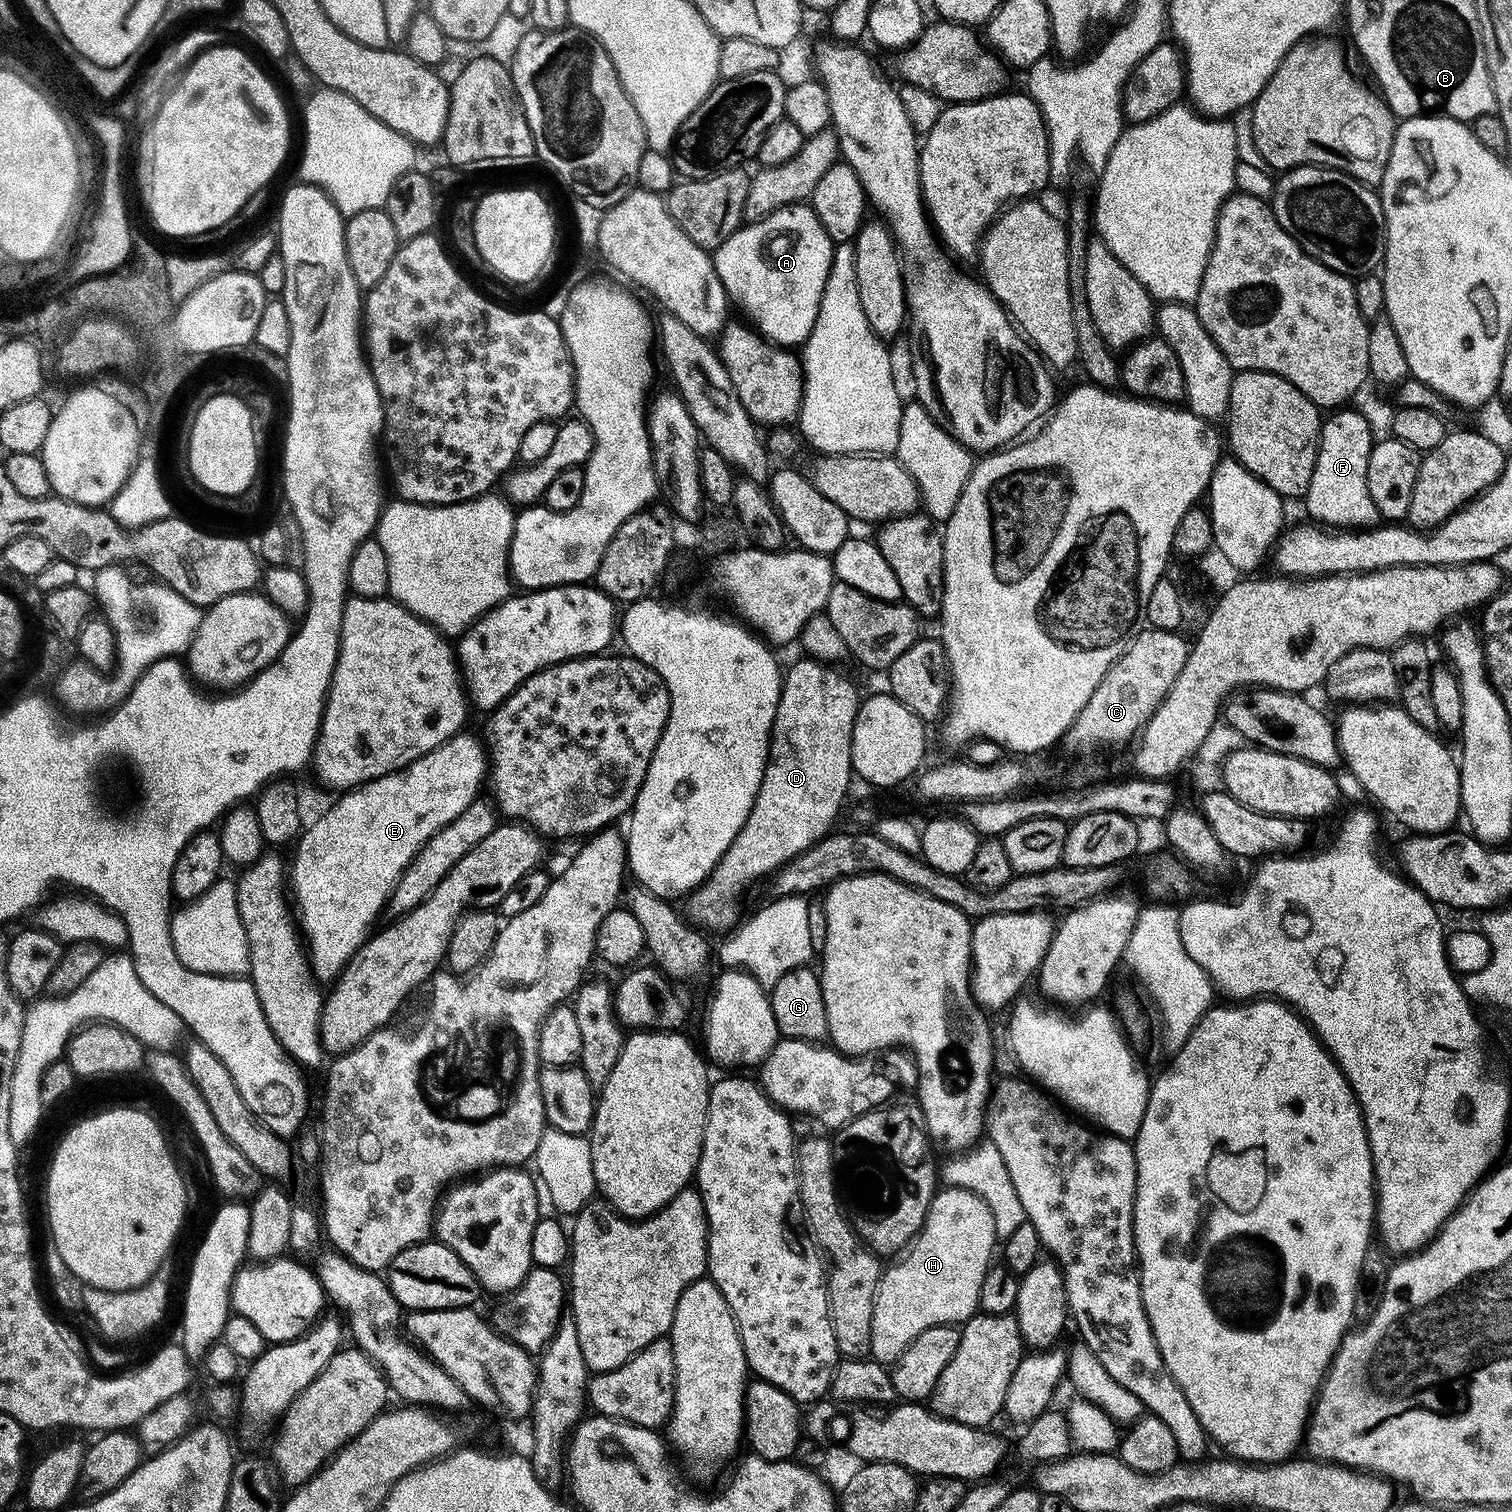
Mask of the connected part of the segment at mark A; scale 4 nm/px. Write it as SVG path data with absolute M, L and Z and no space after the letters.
M791 204L779 208L760 220L745 223L737 228L722 246L715 250L718 257L720 281L729 297L749 316L751 327L759 332L765 340L779 344L789 350L803 345L814 330L814 322L818 318L820 299L826 286L826 278L832 269L834 245L826 234L822 222L807 204Z

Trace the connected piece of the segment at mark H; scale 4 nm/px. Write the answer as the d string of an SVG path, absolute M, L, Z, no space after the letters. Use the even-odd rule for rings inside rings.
M945 1187L937 1191L929 1207L928 1216L906 1254L896 1260L901 1259L897 1264L892 1264L889 1268L887 1265L883 1269L880 1282L876 1286L870 1334L871 1359L877 1360L879 1364L892 1366L924 1330L938 1327L939 1324L956 1326L977 1315L980 1306L978 1290L982 1290L982 1278L986 1278L986 1270L993 1263L992 1251L995 1248L997 1251L994 1218L990 1214L990 1206L986 1206L982 1198L961 1188Z

